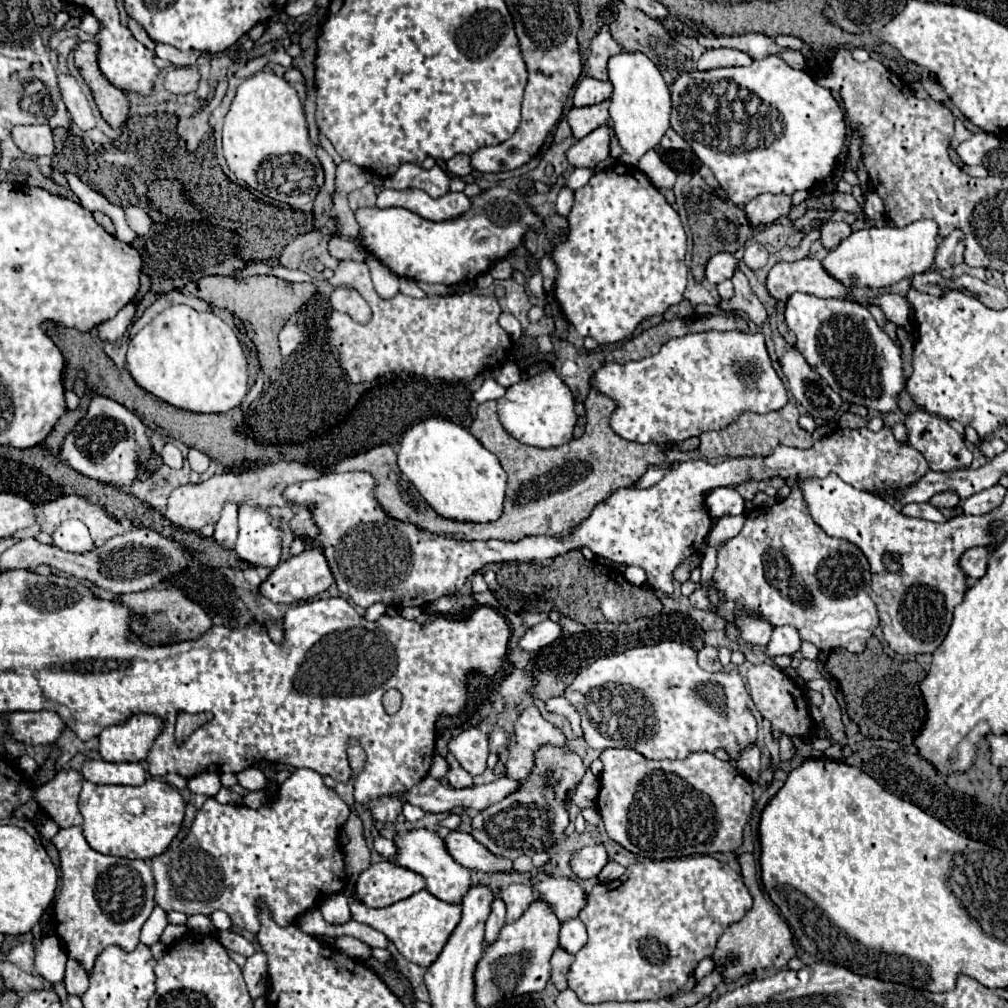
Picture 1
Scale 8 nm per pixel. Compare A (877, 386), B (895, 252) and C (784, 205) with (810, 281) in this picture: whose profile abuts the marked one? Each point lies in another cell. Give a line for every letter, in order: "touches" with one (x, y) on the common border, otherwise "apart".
A: touches (815, 296)
B: touches (833, 276)
C: apart

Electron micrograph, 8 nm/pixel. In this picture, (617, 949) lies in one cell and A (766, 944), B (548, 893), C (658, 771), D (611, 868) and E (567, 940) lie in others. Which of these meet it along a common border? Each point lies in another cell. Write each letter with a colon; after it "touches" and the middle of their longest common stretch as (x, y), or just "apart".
A: touches (743, 915)
B: touches (582, 906)
C: touches (679, 856)
D: touches (615, 880)
E: touches (586, 935)

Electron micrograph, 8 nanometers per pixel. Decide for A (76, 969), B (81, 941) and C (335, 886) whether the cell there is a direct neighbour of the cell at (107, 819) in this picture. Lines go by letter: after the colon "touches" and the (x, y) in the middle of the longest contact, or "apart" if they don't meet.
A: apart
B: touches (108, 854)
C: touches (160, 854)

